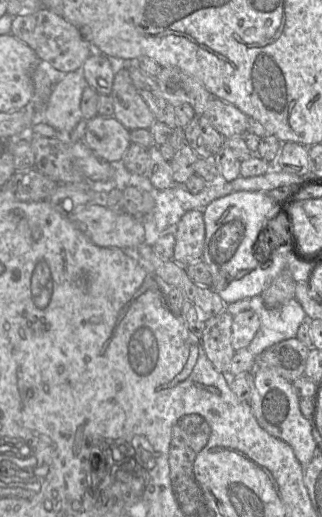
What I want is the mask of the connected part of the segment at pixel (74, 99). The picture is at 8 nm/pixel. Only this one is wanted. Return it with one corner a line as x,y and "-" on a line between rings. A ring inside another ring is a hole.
82,69
68,72
54,86
43,111
43,122
61,134
70,134
83,119
81,99
88,83

